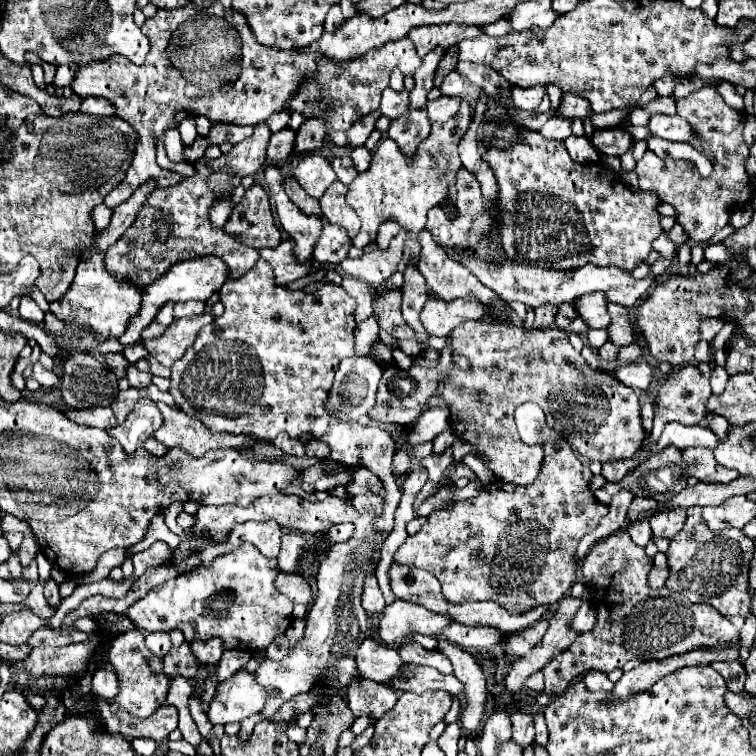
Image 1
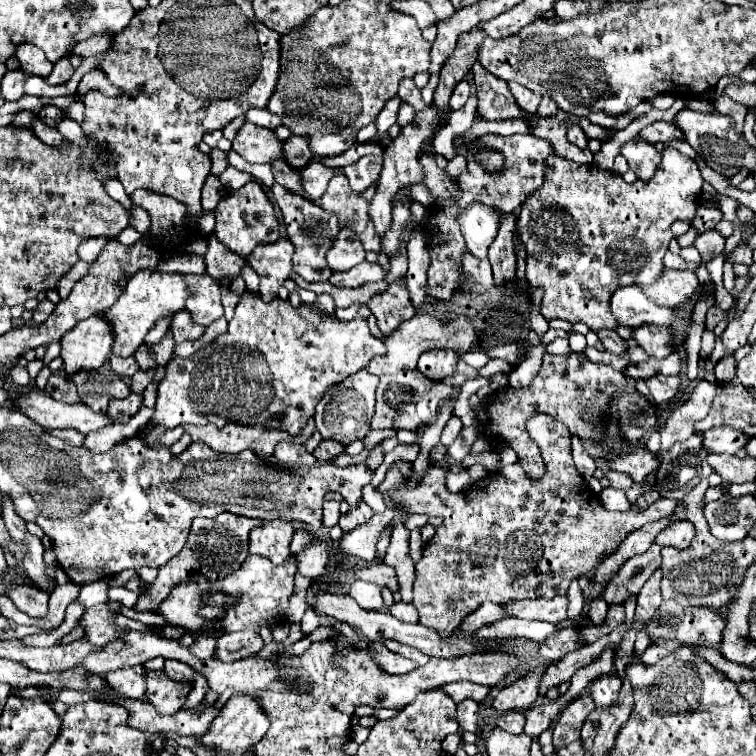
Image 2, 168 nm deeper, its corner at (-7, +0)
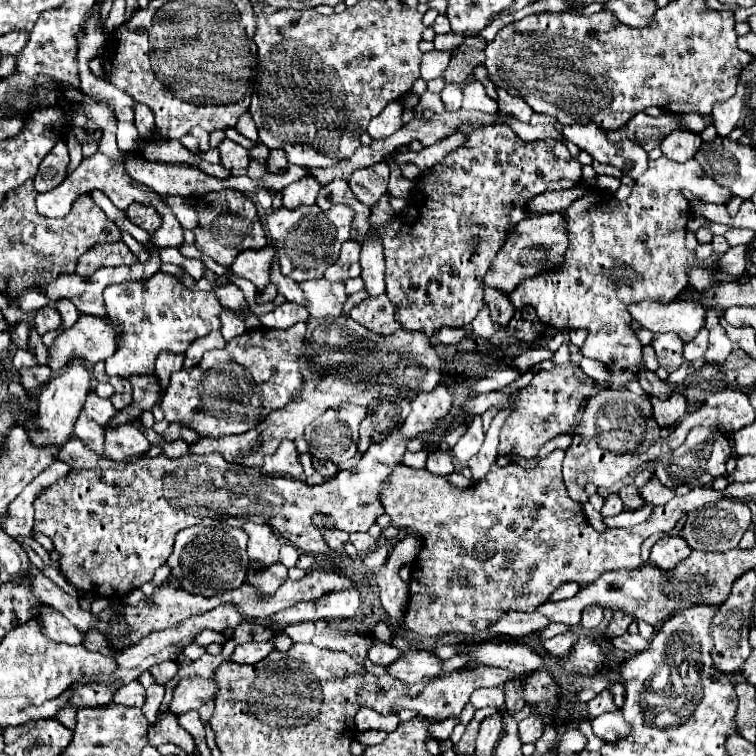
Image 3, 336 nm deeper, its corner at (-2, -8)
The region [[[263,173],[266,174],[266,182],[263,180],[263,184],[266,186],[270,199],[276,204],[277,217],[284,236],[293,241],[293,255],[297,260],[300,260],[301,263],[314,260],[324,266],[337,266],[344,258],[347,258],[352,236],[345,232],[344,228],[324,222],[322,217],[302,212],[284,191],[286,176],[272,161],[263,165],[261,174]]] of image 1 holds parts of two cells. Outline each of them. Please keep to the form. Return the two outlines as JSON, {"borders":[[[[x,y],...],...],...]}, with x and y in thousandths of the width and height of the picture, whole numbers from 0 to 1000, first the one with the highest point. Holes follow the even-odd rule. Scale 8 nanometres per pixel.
{"borders":[[[[360,213],[348,218],[345,230],[348,229],[352,230],[352,241],[348,238],[348,243],[352,246],[357,263],[365,270],[373,307],[388,319],[388,337],[398,348],[411,347],[417,320],[426,308],[429,288],[407,284],[386,267],[376,253],[378,233]]],[[[429,294],[426,308],[417,320],[413,344],[429,352],[448,351],[460,339],[464,313],[455,302]]]]}

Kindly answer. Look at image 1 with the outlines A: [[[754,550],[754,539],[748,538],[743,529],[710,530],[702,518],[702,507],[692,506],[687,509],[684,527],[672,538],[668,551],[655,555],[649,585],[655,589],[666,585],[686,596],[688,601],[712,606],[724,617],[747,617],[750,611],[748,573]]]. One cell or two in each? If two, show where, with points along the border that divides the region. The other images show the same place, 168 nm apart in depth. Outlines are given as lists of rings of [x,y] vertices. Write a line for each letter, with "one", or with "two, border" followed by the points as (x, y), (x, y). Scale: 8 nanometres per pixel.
A: two, border (665, 553), (668, 564), (668, 576), (665, 584)

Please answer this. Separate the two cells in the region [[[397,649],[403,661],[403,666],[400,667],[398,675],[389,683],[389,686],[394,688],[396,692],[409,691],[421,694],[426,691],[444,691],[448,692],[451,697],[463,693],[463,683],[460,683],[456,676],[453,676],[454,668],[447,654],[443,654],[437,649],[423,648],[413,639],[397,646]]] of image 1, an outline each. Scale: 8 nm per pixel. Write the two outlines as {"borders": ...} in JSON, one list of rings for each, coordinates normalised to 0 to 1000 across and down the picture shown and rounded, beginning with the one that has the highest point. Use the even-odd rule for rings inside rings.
{"borders":[[[[546,845],[525,854],[526,864],[533,877],[550,878],[554,881],[570,881],[582,890],[599,893],[601,884],[591,865],[573,858],[563,858]]],[[[533,877],[526,893],[517,899],[515,907],[526,917],[541,914],[557,918],[563,914],[587,914],[597,922],[612,917],[612,903],[608,903],[603,894],[585,892],[570,881],[540,877]]]]}

